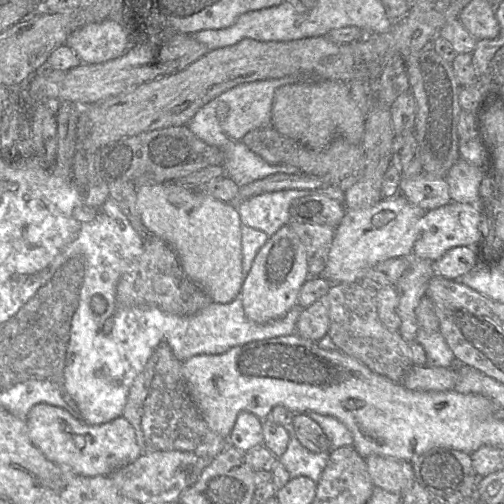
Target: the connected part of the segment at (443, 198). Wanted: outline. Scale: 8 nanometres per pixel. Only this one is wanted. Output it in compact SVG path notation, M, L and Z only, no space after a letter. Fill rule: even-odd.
M424 172L411 178L401 178L399 191L412 205L425 212L451 202L446 178Z

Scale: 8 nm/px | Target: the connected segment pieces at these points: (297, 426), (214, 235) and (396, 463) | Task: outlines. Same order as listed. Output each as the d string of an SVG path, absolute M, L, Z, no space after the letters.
M295 413L291 425L286 428L292 430L299 442L311 452L321 453L332 450L320 426L307 414Z
M169 181L137 188L137 209L144 228L174 250L186 276L213 302L228 303L238 296L244 275L242 223L235 206Z
M371 455L365 459L369 476L376 487L401 495L415 481L410 461Z

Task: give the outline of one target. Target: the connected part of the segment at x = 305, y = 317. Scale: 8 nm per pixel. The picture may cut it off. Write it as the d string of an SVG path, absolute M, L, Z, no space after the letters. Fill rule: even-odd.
M322 301L306 307L296 323L296 334L317 342L328 333L328 308Z

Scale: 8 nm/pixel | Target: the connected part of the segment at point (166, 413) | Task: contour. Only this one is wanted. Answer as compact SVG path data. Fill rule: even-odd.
M160 342L130 386L122 415L133 426L142 453L188 451L210 462L229 446L228 438L212 431L202 418L187 390L182 364L168 343Z

